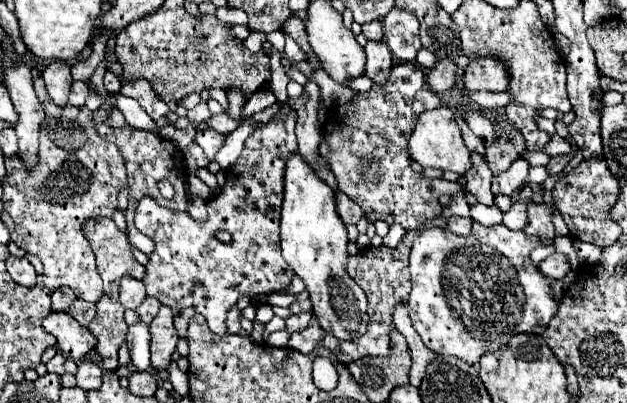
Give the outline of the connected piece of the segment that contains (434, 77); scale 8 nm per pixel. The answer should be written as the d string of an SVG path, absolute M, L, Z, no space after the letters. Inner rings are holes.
M460 55L460 59L440 59L438 65L434 65L426 77L428 81L428 87L434 91L434 93L442 93L442 91L448 91L454 87L456 83L456 65L460 67L466 67L468 65L468 57L466 55Z

